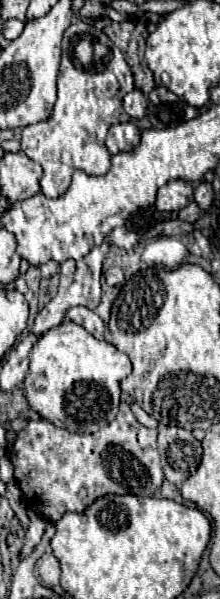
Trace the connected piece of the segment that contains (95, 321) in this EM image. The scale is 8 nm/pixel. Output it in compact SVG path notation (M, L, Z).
M77 306L77 308L69 308L69 312L65 312L65 316L71 322L83 326L97 340L103 340L105 338L105 324L103 324L103 320L93 310L89 310L85 306Z

